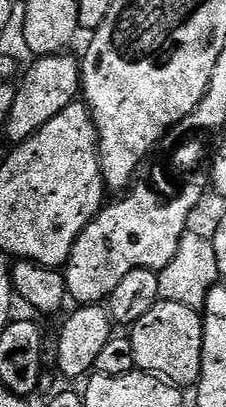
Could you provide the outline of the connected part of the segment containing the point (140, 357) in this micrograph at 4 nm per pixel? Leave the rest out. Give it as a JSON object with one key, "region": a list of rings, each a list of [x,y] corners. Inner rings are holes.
{"region":[[[160,301],[141,321],[130,324],[129,331],[138,370],[158,375],[180,389],[198,384],[203,364],[203,317],[198,310],[185,304]]]}

